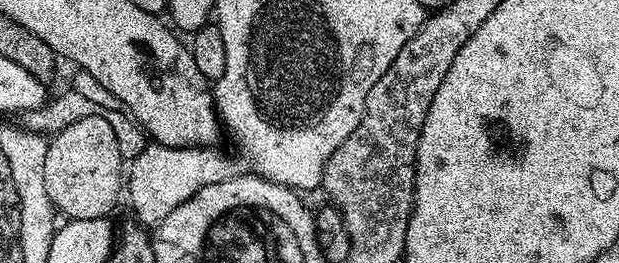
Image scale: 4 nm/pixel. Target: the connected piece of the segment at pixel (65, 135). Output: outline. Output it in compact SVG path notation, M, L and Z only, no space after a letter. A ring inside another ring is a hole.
M106 116L83 117L54 134L48 144L43 181L54 208L69 219L93 220L110 216L123 193L125 160Z

